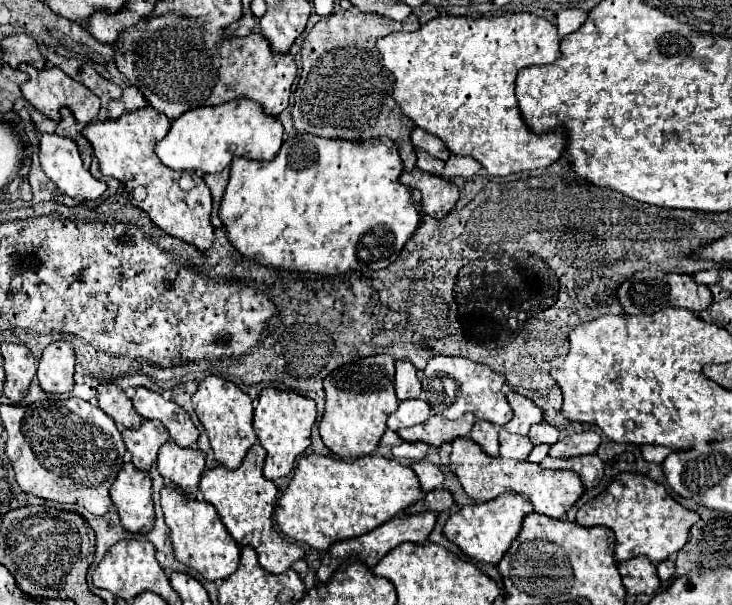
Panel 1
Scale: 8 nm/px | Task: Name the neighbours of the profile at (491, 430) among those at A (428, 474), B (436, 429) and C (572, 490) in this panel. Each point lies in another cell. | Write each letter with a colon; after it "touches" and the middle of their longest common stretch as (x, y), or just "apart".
A: apart
B: touches (472, 428)
C: touches (482, 448)

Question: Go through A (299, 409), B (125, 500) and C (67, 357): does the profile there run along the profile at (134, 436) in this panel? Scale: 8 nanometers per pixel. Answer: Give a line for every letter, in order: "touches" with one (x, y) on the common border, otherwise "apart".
A: apart
B: touches (138, 468)
C: apart

